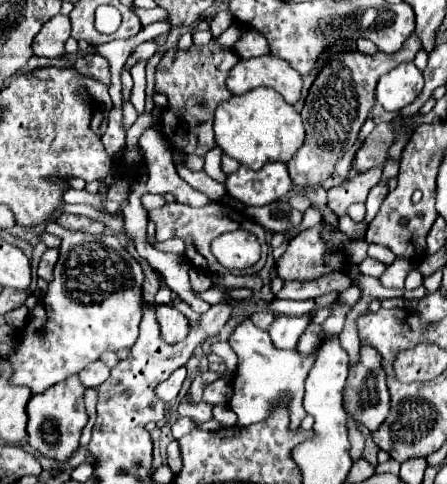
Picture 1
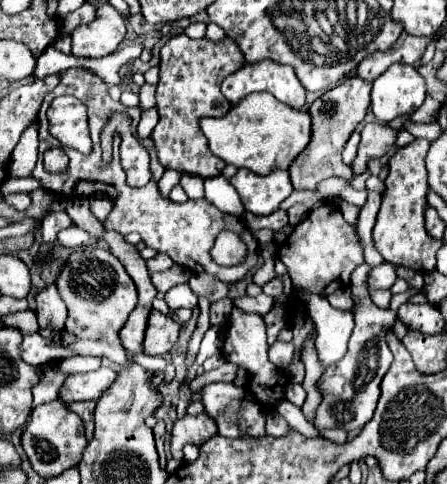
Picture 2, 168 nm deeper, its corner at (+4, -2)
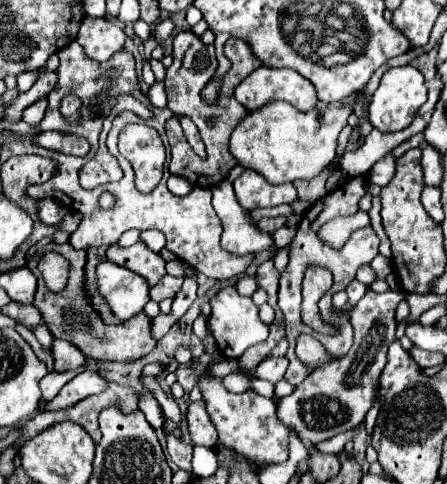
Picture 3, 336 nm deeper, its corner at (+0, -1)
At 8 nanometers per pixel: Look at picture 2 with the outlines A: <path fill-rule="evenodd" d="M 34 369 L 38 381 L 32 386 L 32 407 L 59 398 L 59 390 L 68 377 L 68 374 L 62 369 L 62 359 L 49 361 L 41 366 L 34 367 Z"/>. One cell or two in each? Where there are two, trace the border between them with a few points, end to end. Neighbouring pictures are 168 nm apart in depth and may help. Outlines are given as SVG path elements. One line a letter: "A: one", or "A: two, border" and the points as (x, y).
A: one

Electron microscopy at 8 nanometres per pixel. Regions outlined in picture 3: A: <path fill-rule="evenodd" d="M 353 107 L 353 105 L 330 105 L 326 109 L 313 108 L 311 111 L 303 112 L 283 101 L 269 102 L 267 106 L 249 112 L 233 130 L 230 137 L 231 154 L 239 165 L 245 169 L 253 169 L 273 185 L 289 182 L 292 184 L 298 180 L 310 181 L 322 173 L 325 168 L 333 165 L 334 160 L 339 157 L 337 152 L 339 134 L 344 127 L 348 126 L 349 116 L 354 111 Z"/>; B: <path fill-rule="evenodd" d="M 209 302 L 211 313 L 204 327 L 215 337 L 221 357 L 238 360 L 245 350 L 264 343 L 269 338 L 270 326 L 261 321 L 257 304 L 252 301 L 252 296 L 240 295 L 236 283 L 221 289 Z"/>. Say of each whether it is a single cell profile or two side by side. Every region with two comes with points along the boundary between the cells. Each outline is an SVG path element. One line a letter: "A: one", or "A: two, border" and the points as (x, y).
A: one
B: one

